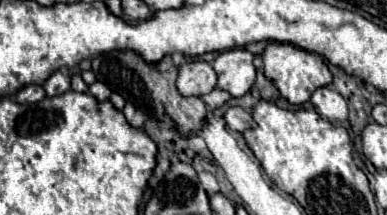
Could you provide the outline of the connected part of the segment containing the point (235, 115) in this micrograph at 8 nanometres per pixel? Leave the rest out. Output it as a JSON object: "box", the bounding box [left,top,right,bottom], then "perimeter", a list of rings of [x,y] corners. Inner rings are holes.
{"box":[224,107,256,133],"perimeter":[[[230,107],[230,109],[226,111],[224,119],[226,119],[226,125],[228,125],[230,129],[240,131],[240,133],[256,125],[256,121],[252,119],[250,111],[246,111],[246,109],[242,109],[242,107]]]}

